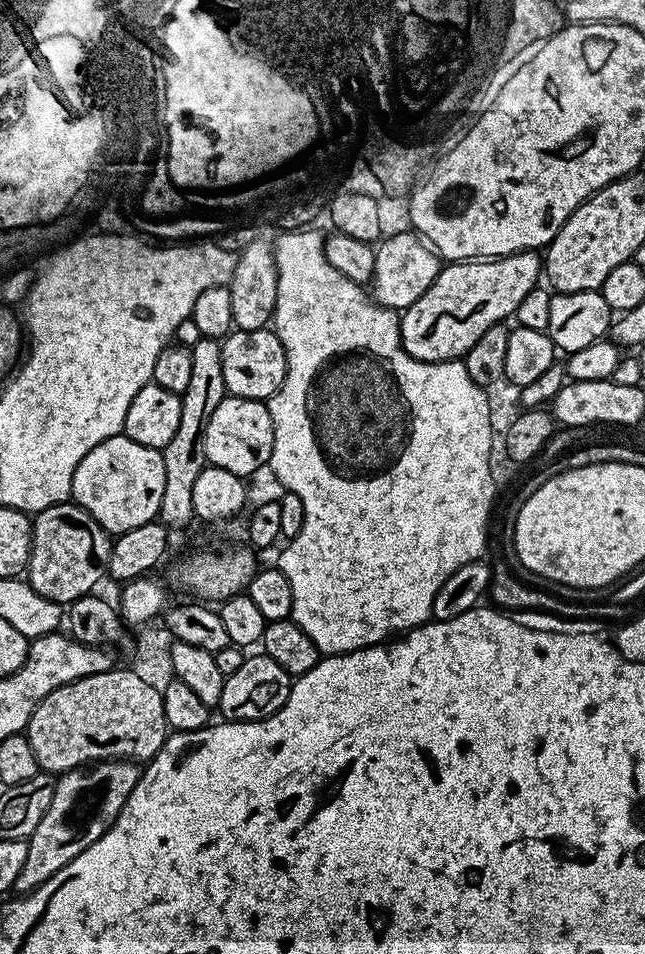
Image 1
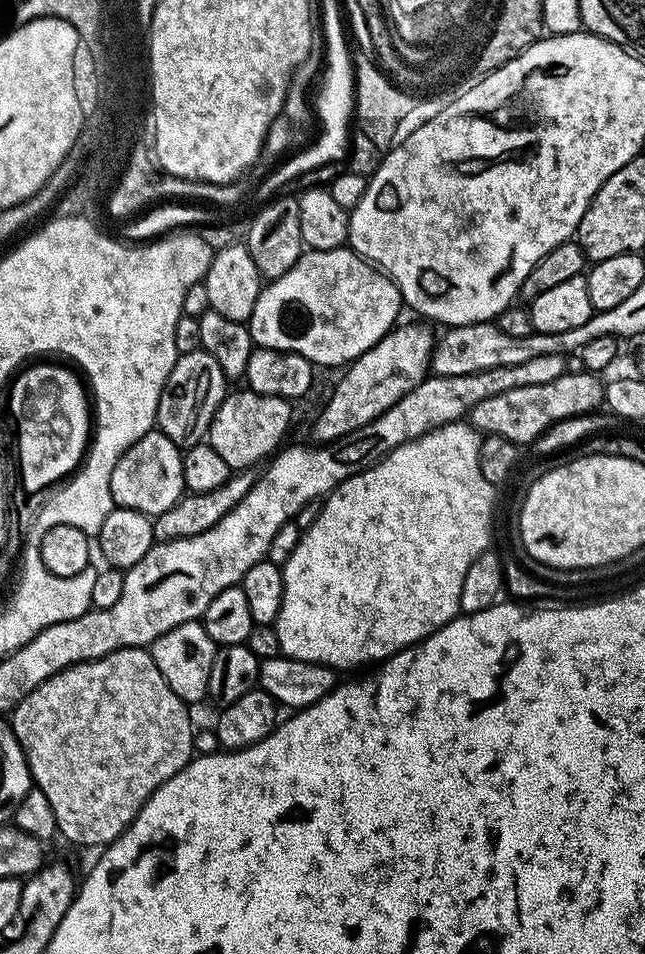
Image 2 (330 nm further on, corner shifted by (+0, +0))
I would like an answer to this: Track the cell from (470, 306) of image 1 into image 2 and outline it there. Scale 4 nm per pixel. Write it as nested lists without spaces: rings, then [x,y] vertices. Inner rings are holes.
[[[423,323],[403,324],[387,332],[374,347],[343,369],[344,377],[337,382],[312,424],[313,441],[329,444],[366,426],[366,422],[374,422],[378,414],[390,410],[394,402],[410,394],[429,375],[434,336],[423,328]]]

